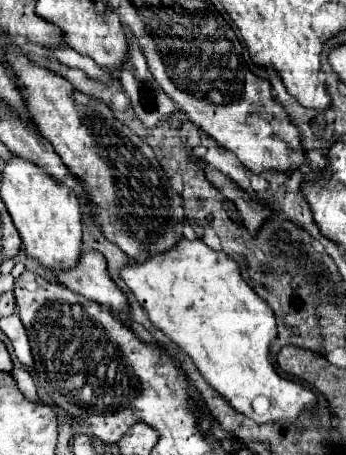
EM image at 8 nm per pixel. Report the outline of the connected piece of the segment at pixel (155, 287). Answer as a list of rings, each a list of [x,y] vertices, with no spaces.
[[[181,240],[177,248],[151,256],[143,264],[131,264],[121,270],[121,278],[131,288],[139,304],[147,310],[149,320],[159,328],[185,356],[189,356],[201,376],[209,382],[219,396],[223,396],[237,412],[247,418],[265,422],[289,422],[297,424],[303,412],[317,408],[317,396],[295,382],[281,378],[269,358],[271,344],[277,340],[275,314],[263,298],[241,278],[239,266],[227,258],[223,252],[215,252],[201,240]]]

